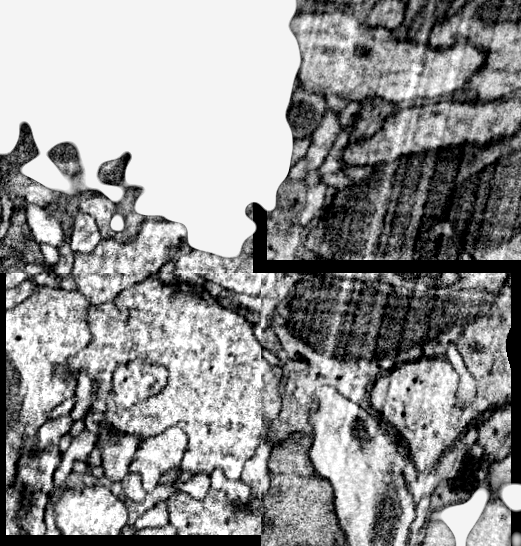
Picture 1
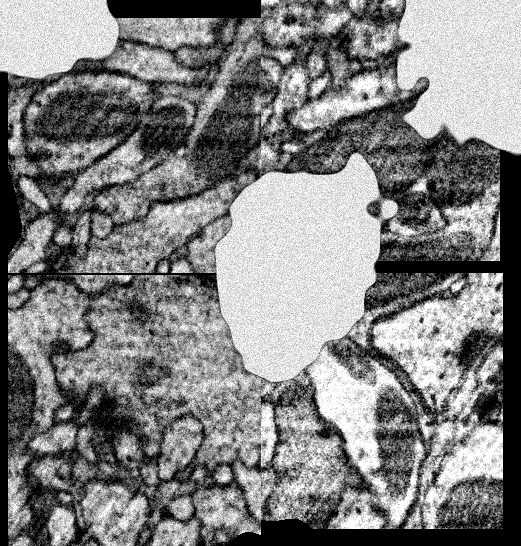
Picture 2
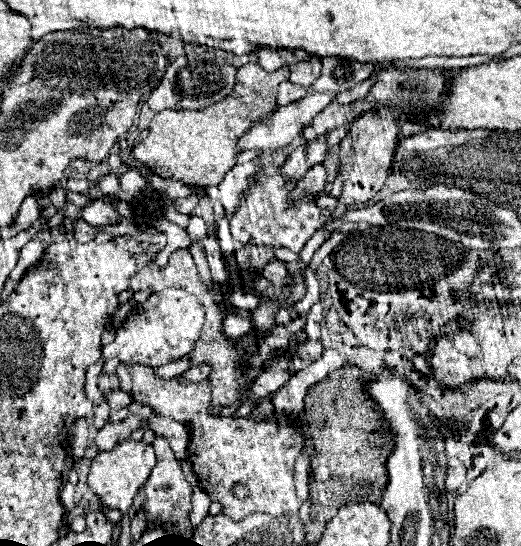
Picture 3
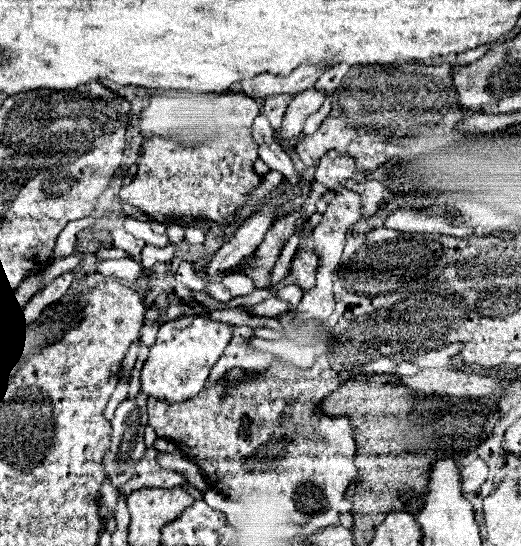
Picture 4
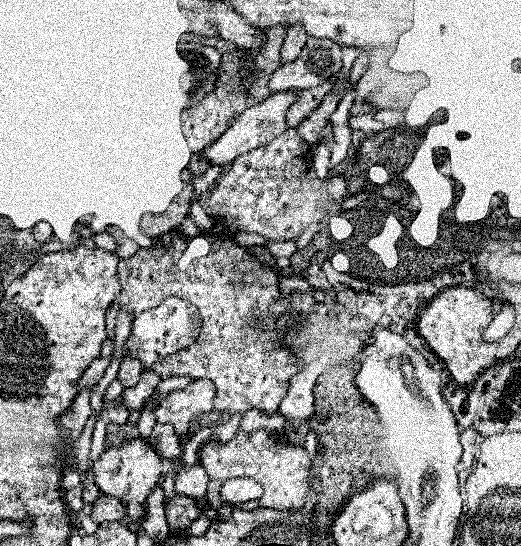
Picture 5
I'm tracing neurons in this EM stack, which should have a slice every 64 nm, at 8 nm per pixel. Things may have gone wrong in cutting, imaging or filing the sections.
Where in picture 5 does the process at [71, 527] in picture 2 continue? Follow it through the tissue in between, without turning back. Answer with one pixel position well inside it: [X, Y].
[69, 479]

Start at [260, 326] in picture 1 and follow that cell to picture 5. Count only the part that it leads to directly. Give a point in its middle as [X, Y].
[289, 284]

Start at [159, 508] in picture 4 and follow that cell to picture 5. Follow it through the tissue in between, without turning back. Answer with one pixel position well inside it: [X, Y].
[129, 472]

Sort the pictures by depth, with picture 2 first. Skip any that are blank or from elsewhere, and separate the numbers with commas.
2, 1, 5, 3, 4

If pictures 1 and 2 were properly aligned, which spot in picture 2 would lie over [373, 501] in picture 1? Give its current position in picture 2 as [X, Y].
[383, 444]

